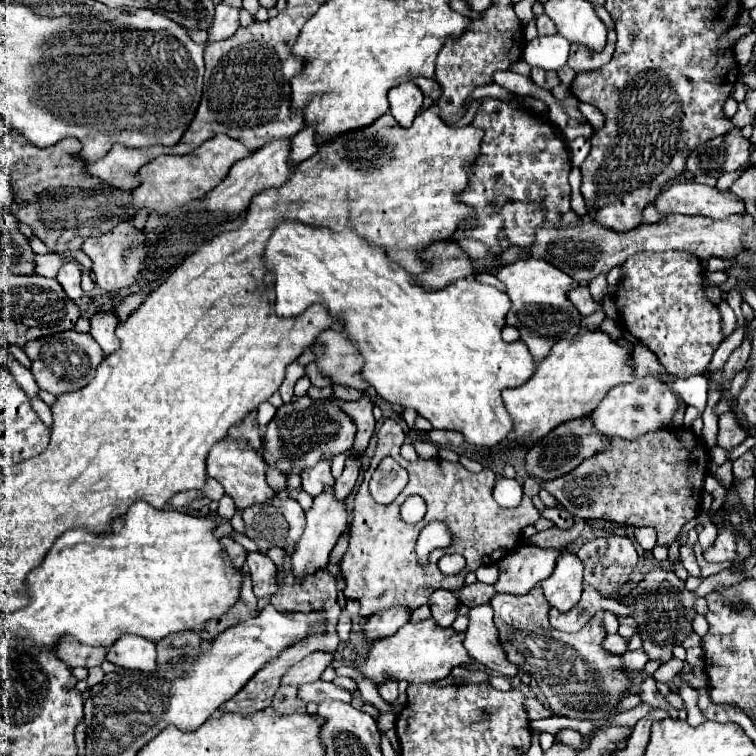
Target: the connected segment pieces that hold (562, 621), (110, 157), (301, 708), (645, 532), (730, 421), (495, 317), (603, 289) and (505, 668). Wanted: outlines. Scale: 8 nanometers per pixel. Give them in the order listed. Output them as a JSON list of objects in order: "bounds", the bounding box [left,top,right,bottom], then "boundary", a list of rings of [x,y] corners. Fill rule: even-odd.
[{"bounds":[549,587,607,633],"boundary":[[[585,587],[585,593],[581,597],[581,601],[567,613],[559,613],[557,609],[549,611],[549,619],[551,619],[551,627],[559,629],[559,631],[567,631],[567,633],[575,633],[579,631],[585,623],[589,623],[589,619],[599,611],[599,609],[607,609],[607,599],[601,599],[591,587]]]},{"bounds":[85,145,177,191],"boundary":[[[113,145],[113,149],[99,161],[85,167],[85,171],[115,189],[131,191],[137,187],[137,171],[141,165],[149,163],[151,159],[159,157],[161,153],[177,153],[177,149],[157,147],[143,147],[143,149],[127,149],[123,145]]]},{"bounds":[271,687,305,715],"boundary":[[[279,687],[277,695],[273,697],[271,707],[281,713],[281,715],[289,715],[289,713],[305,713],[305,703],[297,699],[297,689],[299,687]]]},{"bounds":[635,527,657,551],"boundary":[[[639,527],[635,531],[635,537],[639,541],[639,545],[645,549],[645,551],[651,551],[657,543],[657,531],[653,531],[651,527]]]},{"bounds":[717,411,747,463],"boundary":[[[731,411],[723,413],[719,417],[719,433],[717,433],[717,447],[727,451],[727,463],[731,463],[733,449],[743,443],[747,437],[747,431],[737,423],[735,415]]]},{"bounds":[263,219,537,447],"boundary":[[[287,219],[287,221],[281,221],[275,229],[273,229],[273,235],[271,239],[267,241],[265,245],[265,251],[263,251],[263,261],[265,261],[265,267],[273,273],[275,277],[275,291],[277,291],[277,301],[275,301],[275,311],[279,317],[297,317],[301,315],[309,305],[315,305],[315,303],[321,303],[327,307],[329,311],[329,317],[337,319],[343,323],[343,331],[345,331],[345,337],[349,339],[349,343],[353,343],[357,347],[357,351],[361,353],[363,357],[363,369],[361,369],[361,379],[367,381],[379,397],[383,397],[385,401],[393,403],[393,405],[401,405],[401,407],[411,407],[415,409],[421,417],[429,419],[433,423],[435,429],[453,429],[453,431],[461,431],[465,435],[465,441],[471,443],[471,445],[477,445],[477,447],[493,447],[497,445],[499,441],[503,441],[509,433],[511,433],[511,417],[509,413],[505,413],[505,405],[503,405],[503,399],[501,399],[501,389],[505,387],[517,387],[521,383],[525,383],[537,363],[533,361],[533,357],[529,355],[527,347],[523,341],[515,341],[515,343],[505,343],[501,339],[501,329],[505,325],[505,315],[511,307],[511,301],[507,297],[507,293],[499,291],[497,287],[491,287],[491,285],[483,285],[483,283],[477,283],[473,277],[467,277],[467,279],[459,279],[455,285],[449,285],[445,289],[439,289],[439,291],[427,291],[423,285],[415,283],[415,277],[409,275],[409,271],[405,271],[399,263],[395,263],[393,259],[389,259],[389,253],[383,249],[383,247],[373,247],[371,243],[365,243],[365,239],[361,239],[353,229],[345,229],[345,231],[333,231],[329,227],[311,227],[311,225],[305,225],[301,221],[295,221],[295,219]]]},{"bounds":[589,275,607,303],"boundary":[[[599,275],[595,279],[589,281],[589,291],[591,291],[591,297],[597,301],[597,303],[603,303],[603,297],[607,293],[607,281],[605,281],[605,275]]]},{"bounds":[463,605,517,677],"boundary":[[[475,605],[469,607],[467,617],[469,617],[469,627],[465,631],[465,641],[463,641],[467,653],[485,667],[501,675],[515,677],[517,667],[507,661],[505,651],[497,641],[497,629],[493,625],[493,609],[489,605]]]}]

